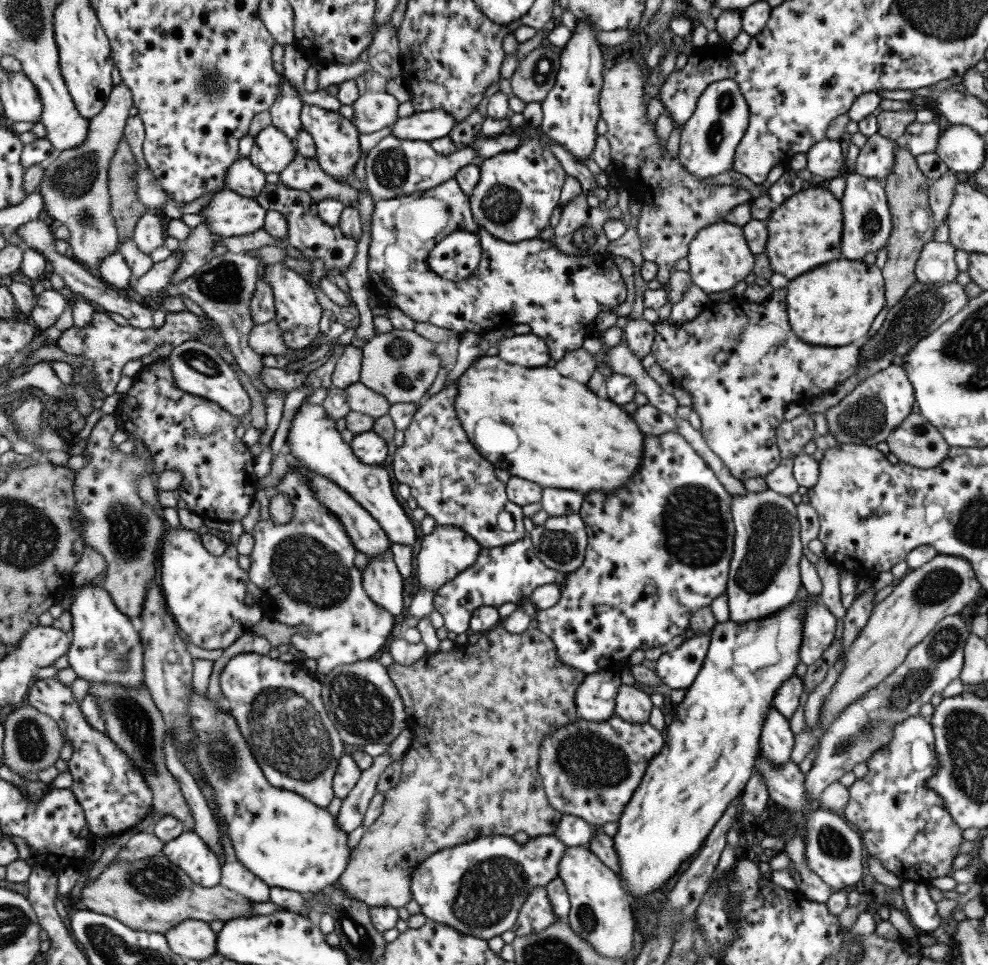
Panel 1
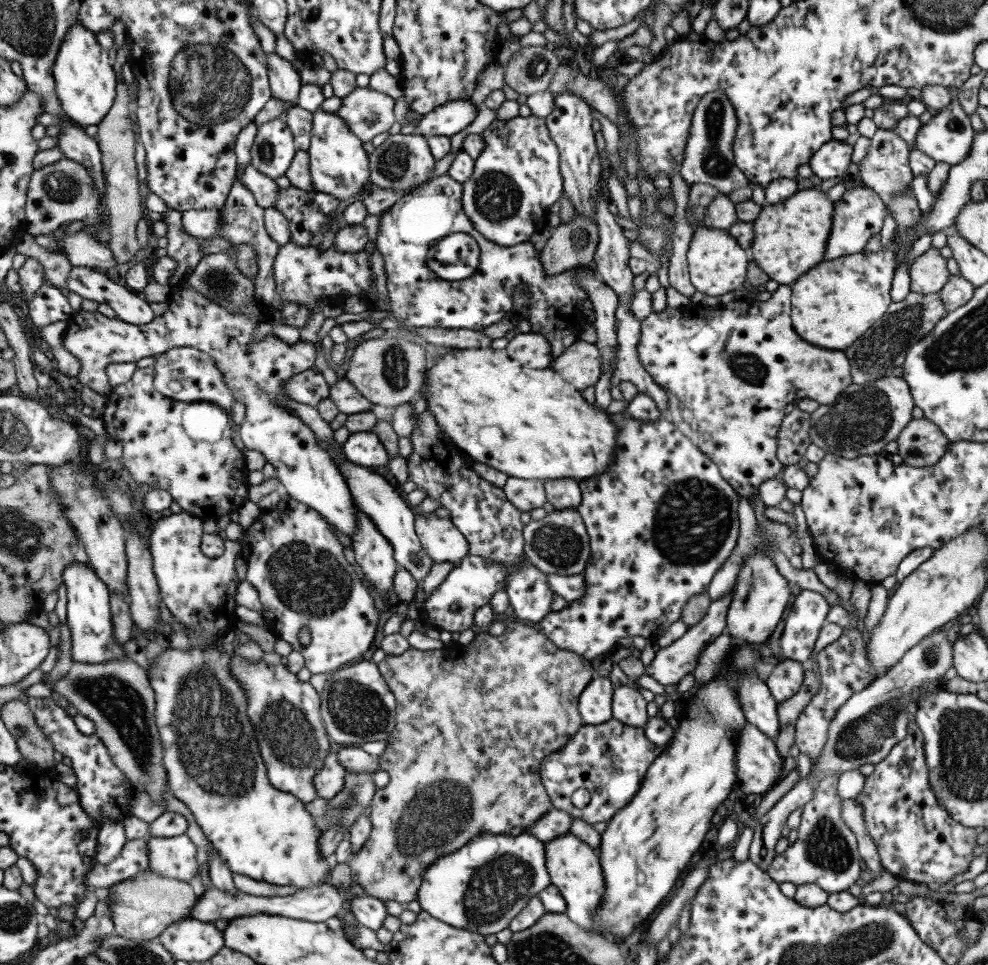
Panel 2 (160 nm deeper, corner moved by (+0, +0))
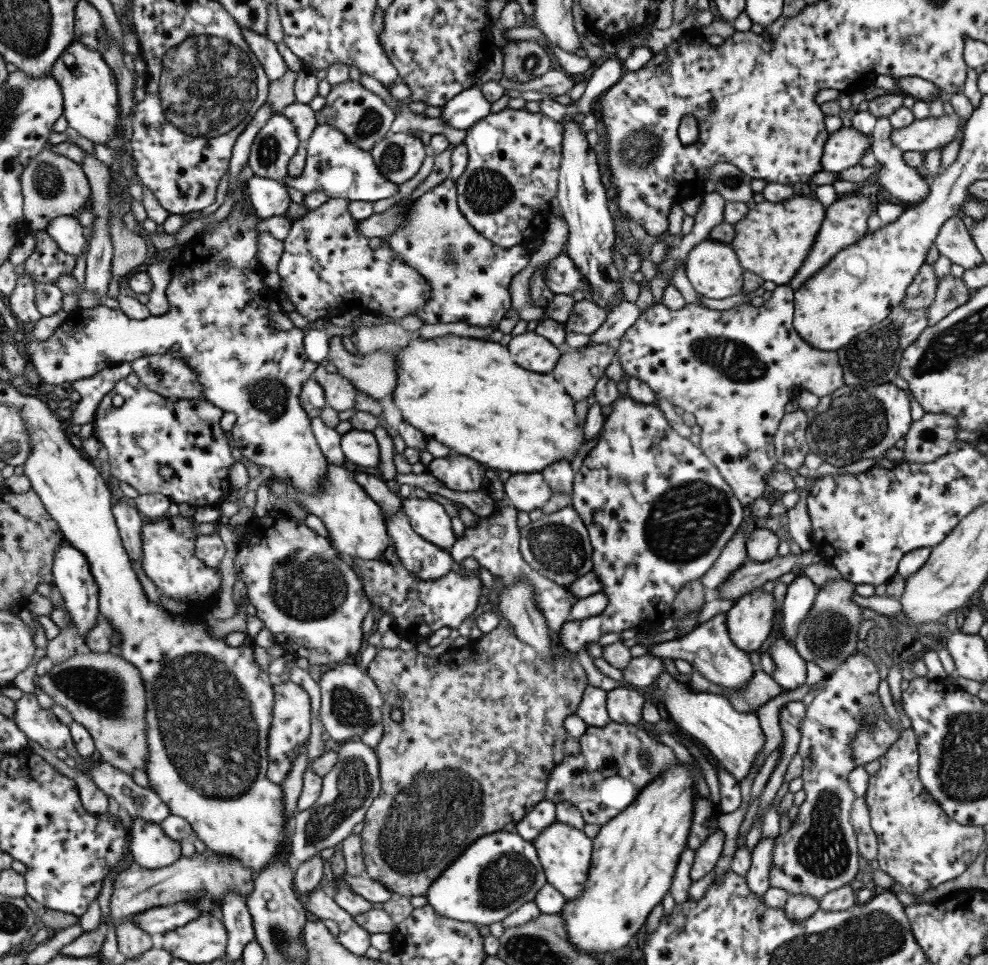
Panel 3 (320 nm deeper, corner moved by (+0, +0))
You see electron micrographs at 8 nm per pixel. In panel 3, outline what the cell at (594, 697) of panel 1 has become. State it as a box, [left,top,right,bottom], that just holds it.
[574,685,610,726]

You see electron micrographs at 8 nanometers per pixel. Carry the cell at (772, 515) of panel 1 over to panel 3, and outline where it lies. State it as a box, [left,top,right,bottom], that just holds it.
[724,586,774,653]

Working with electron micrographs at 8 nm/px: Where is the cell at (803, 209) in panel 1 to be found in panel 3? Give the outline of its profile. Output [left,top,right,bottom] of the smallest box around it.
[729,194,825,285]

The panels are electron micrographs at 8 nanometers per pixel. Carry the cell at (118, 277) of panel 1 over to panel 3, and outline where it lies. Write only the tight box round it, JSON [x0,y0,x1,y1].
[46,215,87,256]

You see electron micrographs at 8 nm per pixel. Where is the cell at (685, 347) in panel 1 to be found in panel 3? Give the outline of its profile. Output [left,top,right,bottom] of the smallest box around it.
[616,285,845,507]

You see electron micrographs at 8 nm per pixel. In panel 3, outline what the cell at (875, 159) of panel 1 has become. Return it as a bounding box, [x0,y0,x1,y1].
[871,118,929,206]

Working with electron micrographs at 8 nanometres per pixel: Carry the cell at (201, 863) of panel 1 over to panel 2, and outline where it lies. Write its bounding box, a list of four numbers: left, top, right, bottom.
[146,834,199,881]

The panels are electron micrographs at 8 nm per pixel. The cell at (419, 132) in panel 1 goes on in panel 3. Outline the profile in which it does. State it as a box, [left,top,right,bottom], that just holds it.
[439,86,490,131]

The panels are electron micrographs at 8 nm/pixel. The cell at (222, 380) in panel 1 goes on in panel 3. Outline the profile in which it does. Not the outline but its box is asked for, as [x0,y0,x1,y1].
[132,354,202,399]

